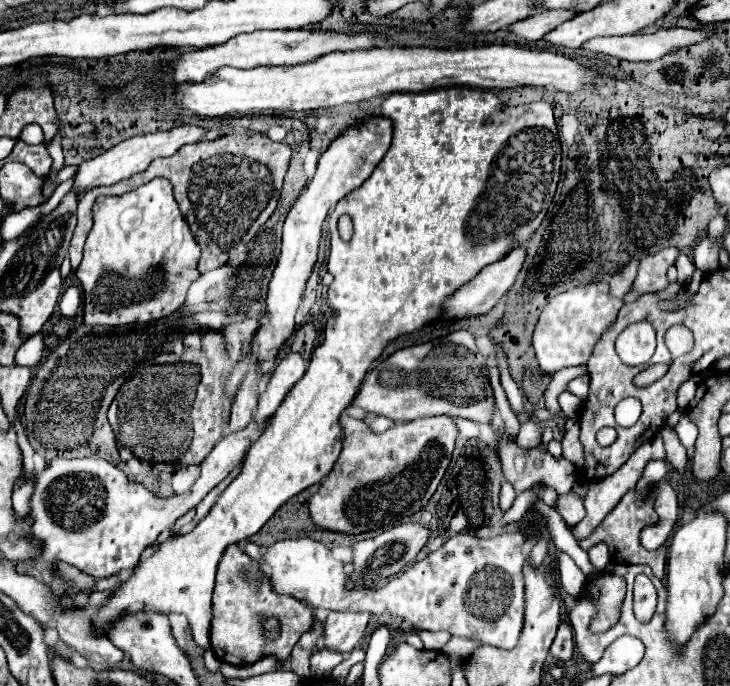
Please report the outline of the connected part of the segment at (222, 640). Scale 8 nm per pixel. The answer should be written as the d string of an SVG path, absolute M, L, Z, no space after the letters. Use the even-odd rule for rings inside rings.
M230 545L218 565L216 587L212 595L212 625L210 625L210 647L214 655L230 665L252 665L264 657L286 661L302 637L314 623L312 609L292 595L278 595L266 575L260 573L258 563ZM272 615L280 623L280 635L276 639L264 637L262 619Z

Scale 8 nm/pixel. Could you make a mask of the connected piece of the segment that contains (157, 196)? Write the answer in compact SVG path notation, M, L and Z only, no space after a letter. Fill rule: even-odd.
M156 177L138 189L110 197L100 195L92 207L92 219L94 225L88 233L88 239L84 243L84 259L80 267L76 269L76 277L84 291L84 313L82 319L88 325L132 325L132 323L148 323L162 317L168 317L172 311L176 311L186 297L186 291L194 279L200 277L196 265L200 259L200 247L182 217L178 203L172 193L172 185L164 177ZM114 273L120 281L126 285L112 285ZM134 283L136 293L128 293L128 285Z

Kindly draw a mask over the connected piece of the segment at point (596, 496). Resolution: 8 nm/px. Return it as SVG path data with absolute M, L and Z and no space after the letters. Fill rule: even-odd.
M658 431L656 435L654 435L654 439L650 439L650 441L646 441L644 445L640 445L638 447L638 451L636 453L632 453L630 455L630 459L614 473L614 475L610 475L610 477L604 477L604 479L598 479L598 481L592 481L590 483L590 487L588 487L588 495L584 497L584 507L586 507L586 517L572 529L572 533L574 533L574 537L580 541L580 539L584 539L592 529L596 529L596 525L602 521L602 517L622 499L622 495L626 493L626 491L630 491L630 489L634 489L636 487L636 483L638 483L638 479L642 477L642 471L644 471L644 467L648 465L648 461L652 461L652 459L664 459L664 445L662 445L662 431Z

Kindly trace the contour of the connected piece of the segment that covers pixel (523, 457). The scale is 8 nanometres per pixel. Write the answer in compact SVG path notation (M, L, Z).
M502 435L500 459L504 477L512 483L516 493L530 489L538 481L556 489L560 495L568 493L572 487L572 463L562 461L556 465L556 459L540 447L524 451L512 439Z

